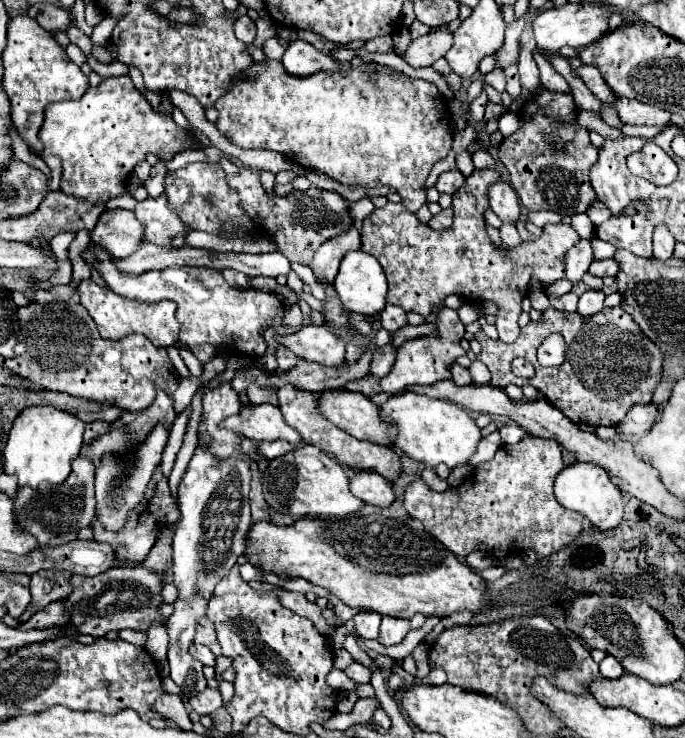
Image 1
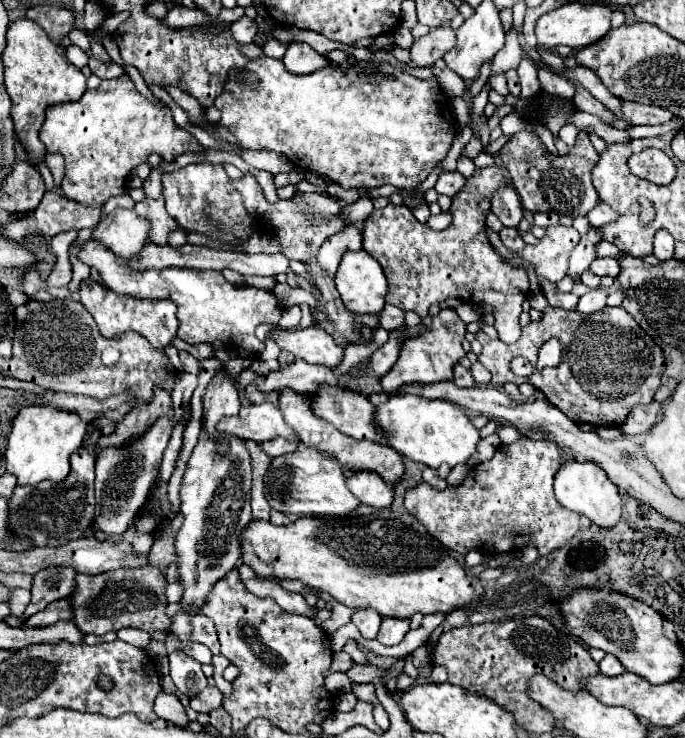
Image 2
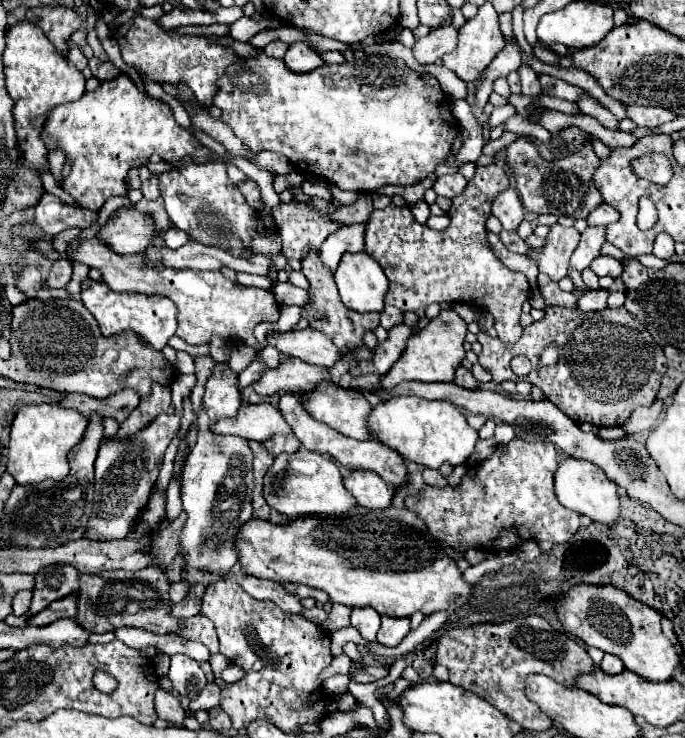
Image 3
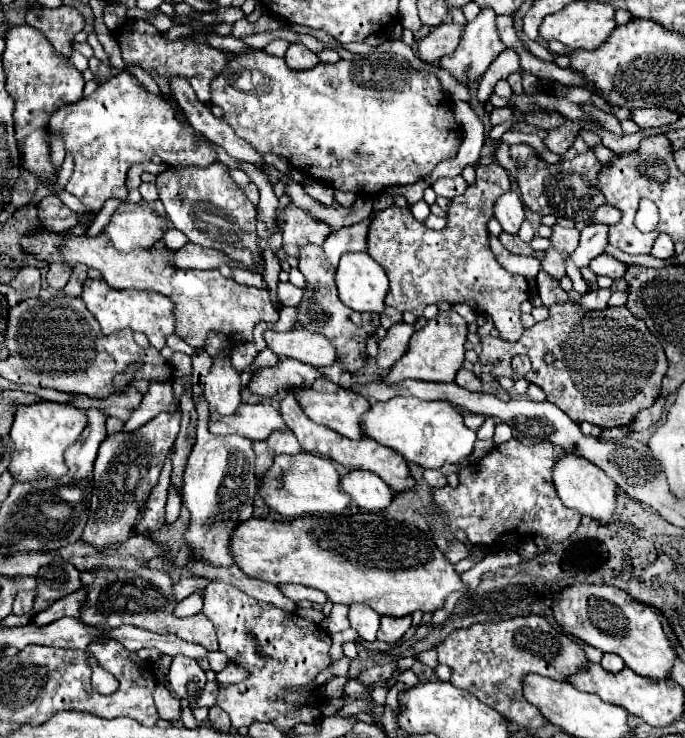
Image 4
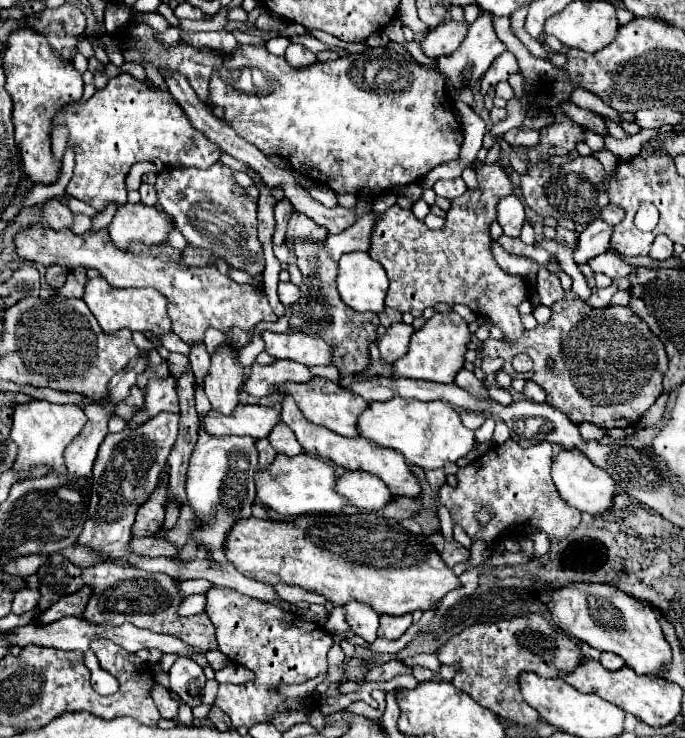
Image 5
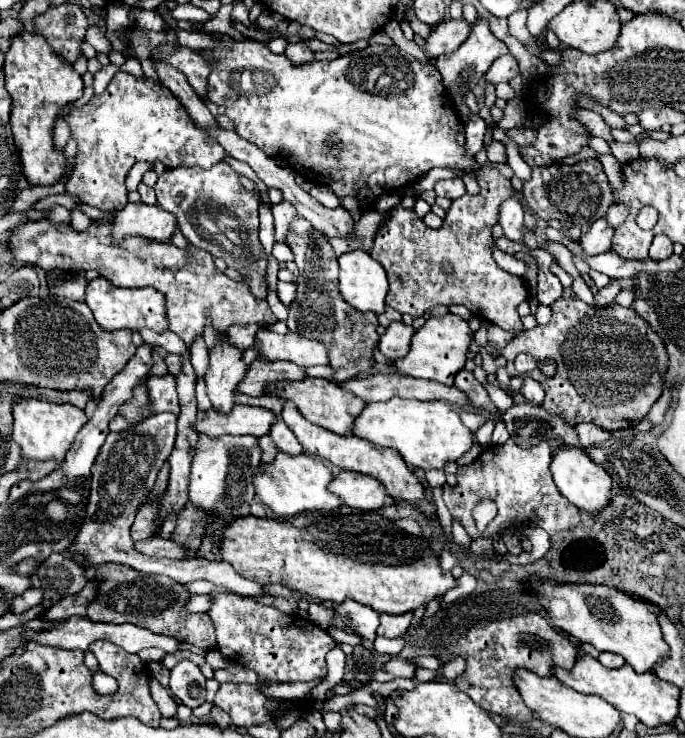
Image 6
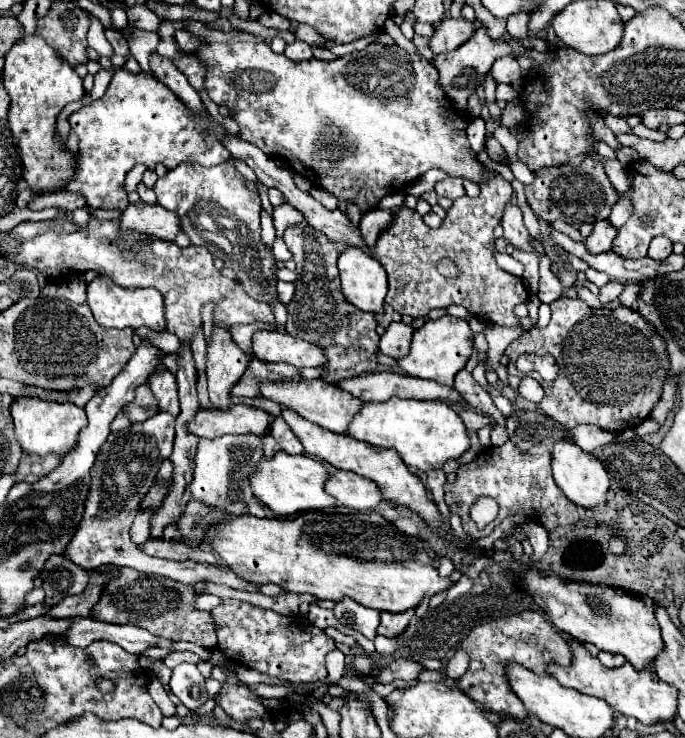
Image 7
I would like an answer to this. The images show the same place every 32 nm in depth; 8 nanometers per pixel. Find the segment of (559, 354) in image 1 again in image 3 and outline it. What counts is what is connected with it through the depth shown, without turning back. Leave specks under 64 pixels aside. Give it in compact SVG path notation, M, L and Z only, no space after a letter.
M548 344L540 354L540 368L558 364L558 344Z

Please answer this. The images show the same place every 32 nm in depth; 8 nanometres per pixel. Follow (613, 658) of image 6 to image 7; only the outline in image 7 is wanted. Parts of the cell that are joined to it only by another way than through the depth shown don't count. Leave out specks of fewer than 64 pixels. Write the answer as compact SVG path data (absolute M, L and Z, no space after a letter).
M600 652L600 654L598 654L598 660L600 660L604 666L608 666L608 668L618 668L620 664L626 662L624 656L620 656L620 654L610 654L610 652Z

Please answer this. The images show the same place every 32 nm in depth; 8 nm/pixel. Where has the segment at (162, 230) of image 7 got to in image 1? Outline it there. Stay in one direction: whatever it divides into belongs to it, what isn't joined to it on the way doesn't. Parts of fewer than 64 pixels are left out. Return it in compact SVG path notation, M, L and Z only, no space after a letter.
M106 210L102 212L94 230L90 230L90 242L102 246L116 258L126 258L138 250L142 228L132 210Z

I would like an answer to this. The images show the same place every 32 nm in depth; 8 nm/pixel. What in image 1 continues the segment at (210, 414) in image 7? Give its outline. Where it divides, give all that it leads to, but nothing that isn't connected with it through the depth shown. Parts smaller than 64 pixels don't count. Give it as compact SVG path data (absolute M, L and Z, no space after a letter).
M248 404L248 408L244 408L240 414L230 416L224 422L224 428L240 432L244 438L254 442L286 440L292 446L304 444L302 436L298 436L298 432L286 424L280 408L272 404Z

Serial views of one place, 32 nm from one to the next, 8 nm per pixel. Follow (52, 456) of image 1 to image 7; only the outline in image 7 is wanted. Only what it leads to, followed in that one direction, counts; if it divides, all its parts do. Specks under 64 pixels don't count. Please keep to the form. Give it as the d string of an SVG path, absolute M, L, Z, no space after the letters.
M18 398L12 404L12 418L14 418L16 440L20 442L24 454L36 454L40 458L48 454L56 454L62 458L72 448L72 444L76 444L76 436L86 424L86 416L82 408L68 402L58 404L40 398Z

